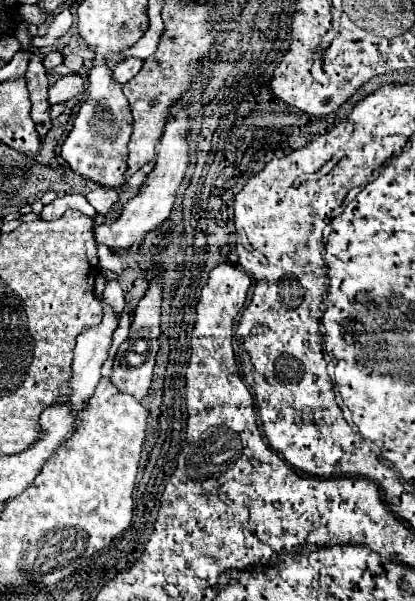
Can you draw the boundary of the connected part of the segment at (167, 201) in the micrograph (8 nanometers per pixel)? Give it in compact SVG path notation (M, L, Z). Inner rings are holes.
M180 110L166 122L164 136L158 146L156 166L148 174L148 180L142 184L140 192L128 200L124 206L122 216L112 224L102 224L94 228L94 236L98 244L106 244L110 248L128 248L132 244L142 244L144 236L154 228L160 226L172 212L172 206L176 202L176 190L180 188L188 162L190 162L190 148L188 148L188 134L190 134L190 114L186 110Z

